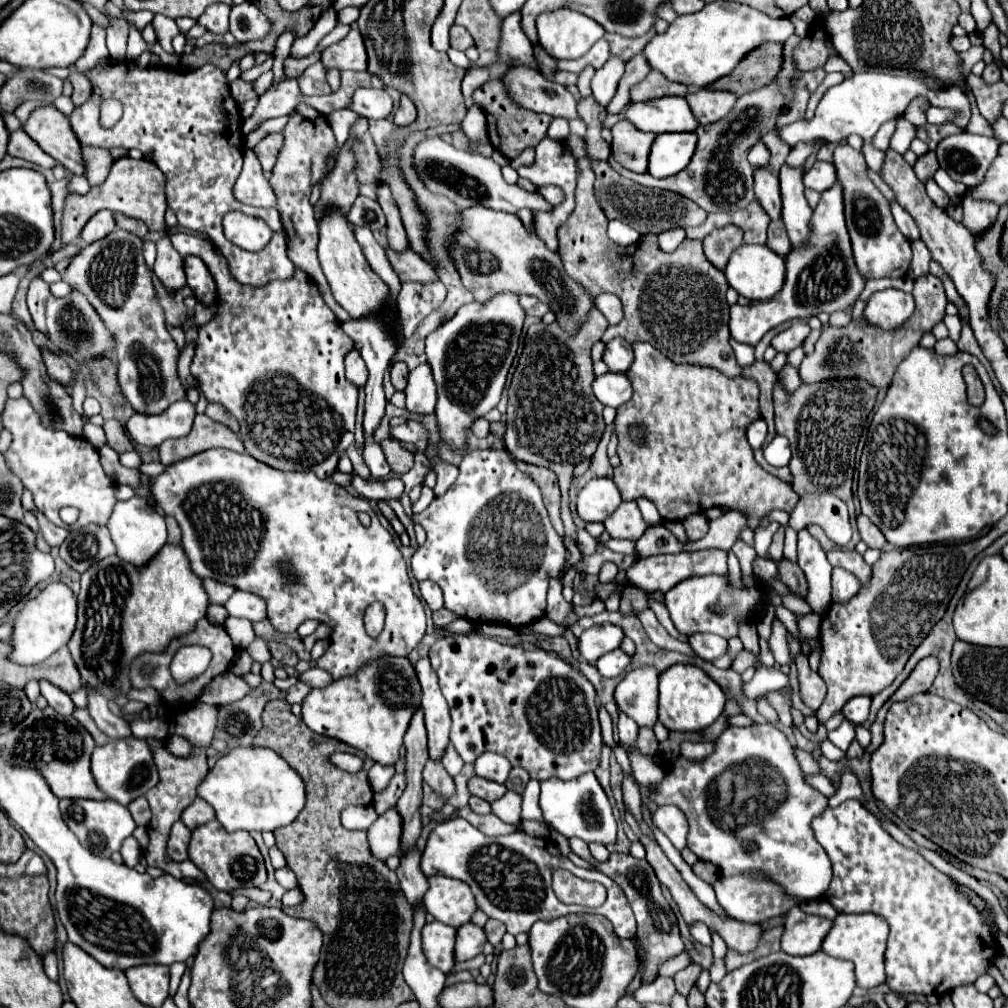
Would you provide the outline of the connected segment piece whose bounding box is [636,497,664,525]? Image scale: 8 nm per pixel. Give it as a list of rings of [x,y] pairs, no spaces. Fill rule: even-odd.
[[[640,497],[636,503],[638,503],[638,507],[640,507],[640,511],[642,511],[642,517],[644,517],[644,521],[646,521],[646,523],[650,523],[650,525],[664,523],[664,519],[660,517],[660,513],[656,511],[656,507],[654,507],[648,499]]]

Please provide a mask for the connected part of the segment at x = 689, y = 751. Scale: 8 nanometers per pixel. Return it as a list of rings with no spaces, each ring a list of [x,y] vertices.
[[[684,741],[680,745],[680,755],[688,759],[704,759],[708,753],[712,753],[712,743],[692,743]]]

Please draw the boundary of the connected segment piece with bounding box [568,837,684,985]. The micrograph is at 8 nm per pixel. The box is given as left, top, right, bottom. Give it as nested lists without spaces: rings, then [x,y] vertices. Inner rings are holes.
[[[570,837],[570,847],[572,851],[584,859],[584,861],[590,861],[596,869],[602,869],[610,879],[614,879],[622,891],[626,893],[628,897],[628,903],[636,915],[636,921],[638,921],[638,935],[636,935],[636,941],[644,947],[644,971],[642,971],[642,985],[648,985],[652,983],[656,977],[658,977],[658,969],[664,961],[668,961],[670,957],[676,957],[684,951],[684,943],[680,939],[680,929],[678,929],[678,921],[676,921],[676,915],[674,911],[670,909],[664,893],[662,893],[662,887],[660,887],[660,881],[652,869],[652,865],[648,861],[640,861],[640,859],[634,859],[632,855],[624,855],[624,853],[610,853],[610,859],[600,863],[600,861],[594,861],[590,851],[588,851],[588,845],[584,841],[580,841],[578,837]]]

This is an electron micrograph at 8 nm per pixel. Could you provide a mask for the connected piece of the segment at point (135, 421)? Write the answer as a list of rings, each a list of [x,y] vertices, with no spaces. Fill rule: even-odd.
[[[180,399],[160,415],[134,413],[128,419],[130,437],[146,447],[158,447],[166,439],[184,437],[192,429],[196,417],[196,405],[188,399]]]

